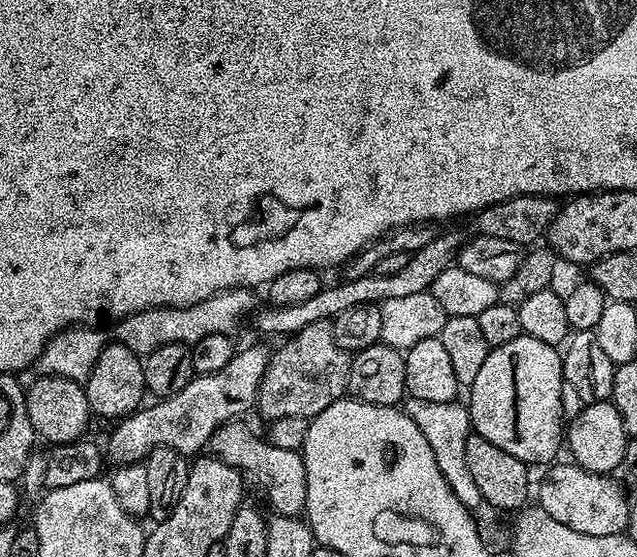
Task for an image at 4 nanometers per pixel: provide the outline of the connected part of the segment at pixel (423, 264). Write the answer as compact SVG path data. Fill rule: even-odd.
M449 231L446 235L436 234L432 241L423 245L423 249L412 252L409 255L407 265L399 269L399 273L390 275L364 275L358 279L345 279L338 287L322 286L315 297L307 297L299 305L289 305L287 307L275 307L272 305L258 306L251 316L253 327L261 335L281 335L280 337L290 337L299 333L307 325L312 325L315 321L334 320L339 313L347 309L362 307L368 303L382 304L392 301L395 297L408 297L414 293L423 293L433 286L433 279L443 273L443 269L454 266L457 252L465 244L466 232Z

